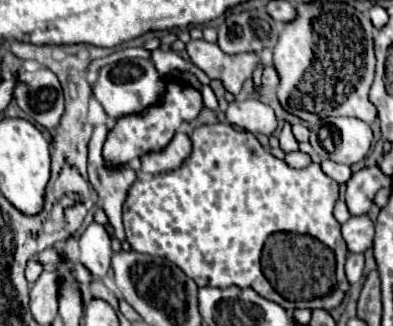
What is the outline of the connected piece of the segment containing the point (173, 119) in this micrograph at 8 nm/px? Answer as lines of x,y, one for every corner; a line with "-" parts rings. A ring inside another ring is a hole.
166,79
166,97
164,105
148,109
144,115
128,115
118,119
116,127
110,131
106,145
104,145
104,159
108,165
122,165
130,163
136,157
142,157
146,151
160,151
172,139
176,127
186,119
196,119
202,109
202,95
200,91
188,87
184,81
180,85
176,81

